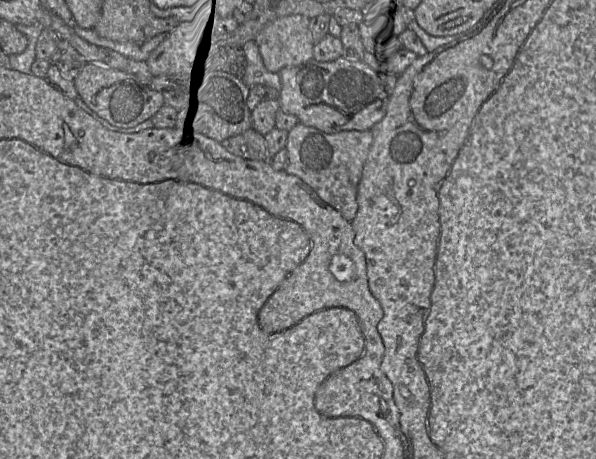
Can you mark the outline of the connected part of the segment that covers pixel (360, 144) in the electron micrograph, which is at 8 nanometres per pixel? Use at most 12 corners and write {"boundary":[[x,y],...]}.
{"boundary":[[371,130],[288,131],[285,172],[351,222]]}

